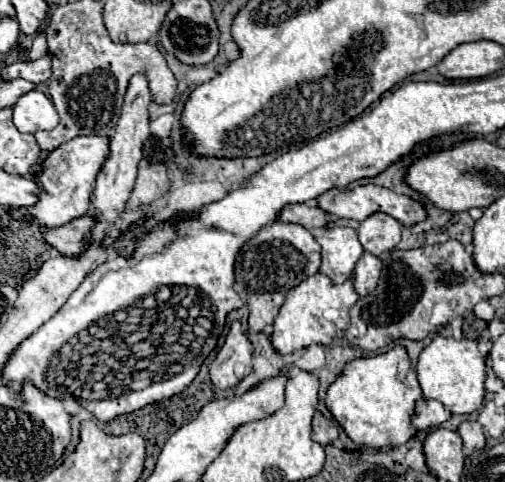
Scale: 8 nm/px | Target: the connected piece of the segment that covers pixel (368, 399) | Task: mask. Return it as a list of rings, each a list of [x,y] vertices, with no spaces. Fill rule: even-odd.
[[[394,346],[384,354],[378,356],[364,356],[350,360],[336,382],[326,392],[326,406],[334,414],[334,418],[340,422],[340,426],[346,430],[346,434],[358,442],[364,444],[364,448],[382,448],[382,446],[394,446],[404,444],[410,440],[410,418],[414,414],[416,400],[422,396],[416,370],[408,358],[408,352],[404,346]]]

